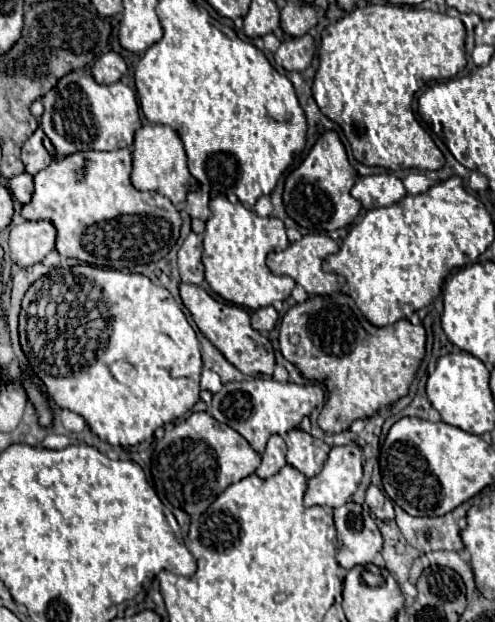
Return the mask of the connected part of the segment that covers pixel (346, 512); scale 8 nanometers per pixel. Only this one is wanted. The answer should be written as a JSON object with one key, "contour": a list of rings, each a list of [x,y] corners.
{"contour":[[[346,502],[344,506],[334,508],[334,524],[340,542],[336,554],[338,564],[346,570],[358,564],[372,564],[384,542],[370,510],[356,502]]]}

